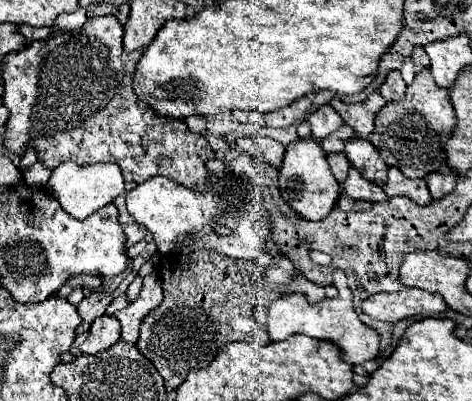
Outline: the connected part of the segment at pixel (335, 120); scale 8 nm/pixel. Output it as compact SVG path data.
M330 104L320 106L316 112L310 114L308 120L312 124L312 134L316 140L322 140L324 136L328 136L330 132L334 132L336 128L340 128L344 124L342 116L338 112L334 112L334 108Z

